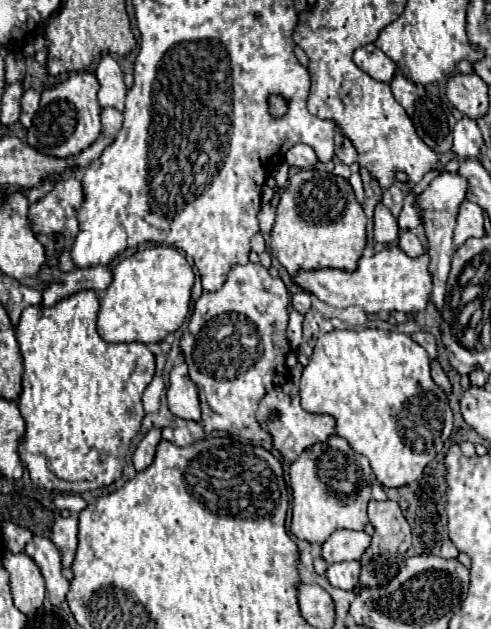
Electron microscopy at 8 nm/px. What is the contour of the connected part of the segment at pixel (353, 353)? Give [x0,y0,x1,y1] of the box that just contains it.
[300,328,452,488]

